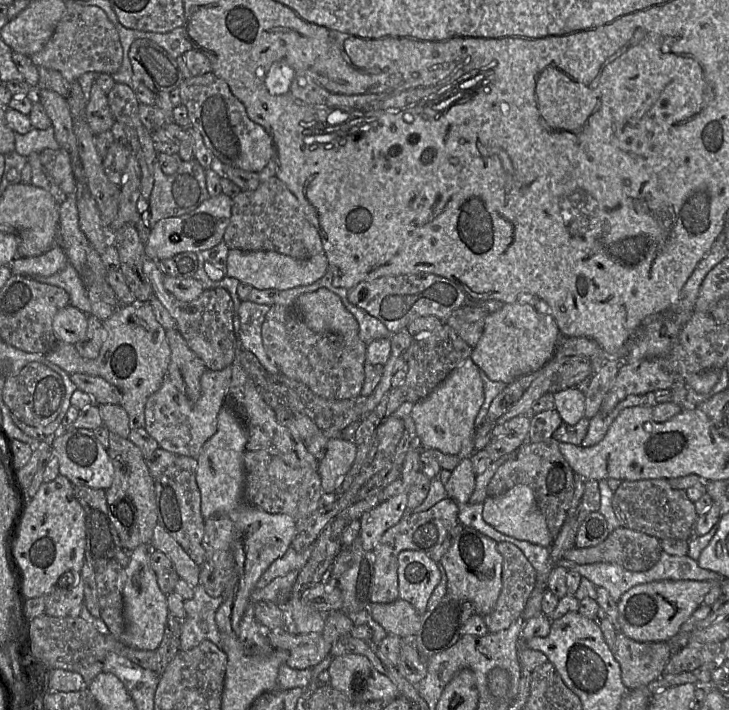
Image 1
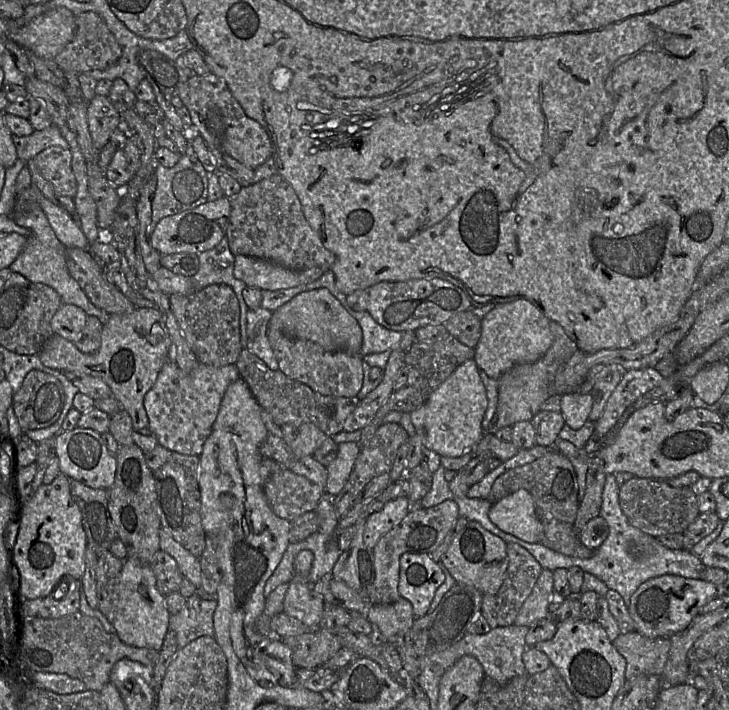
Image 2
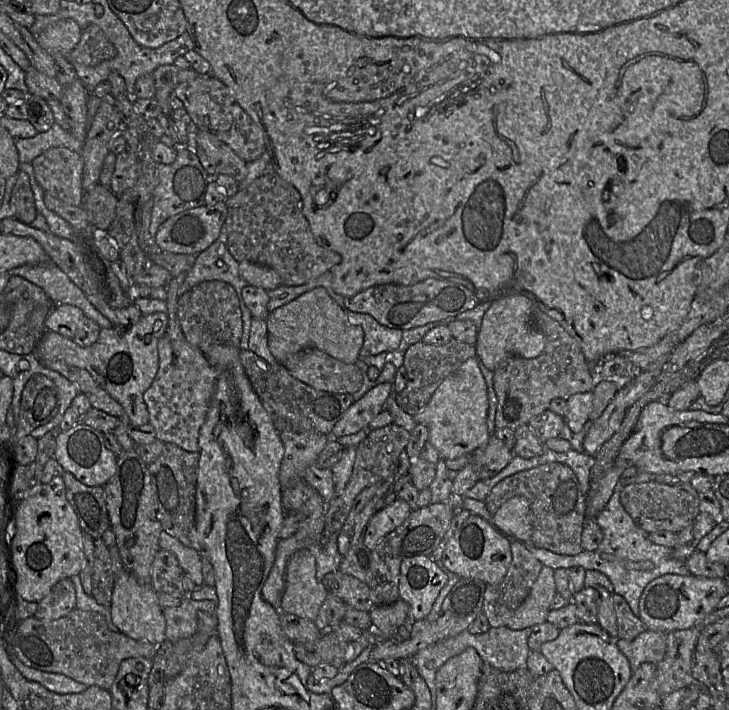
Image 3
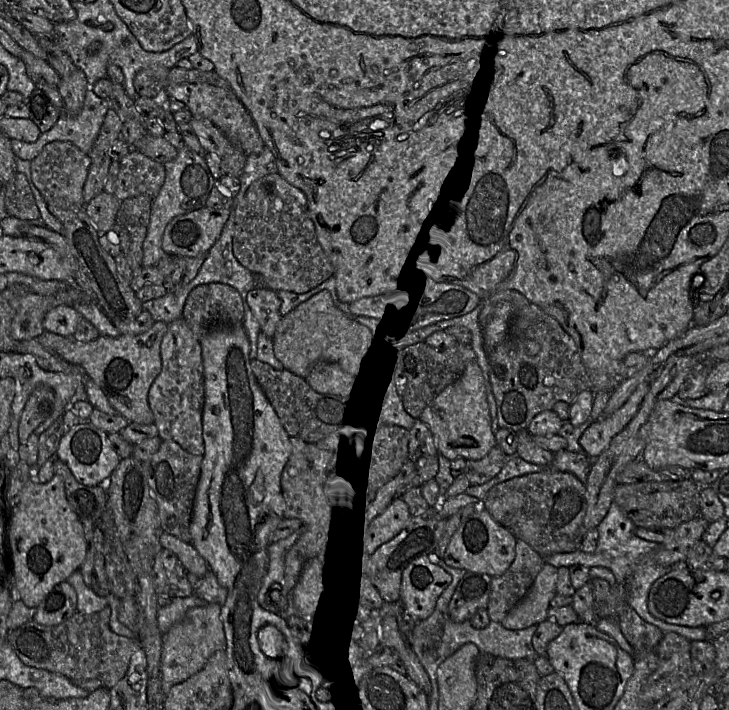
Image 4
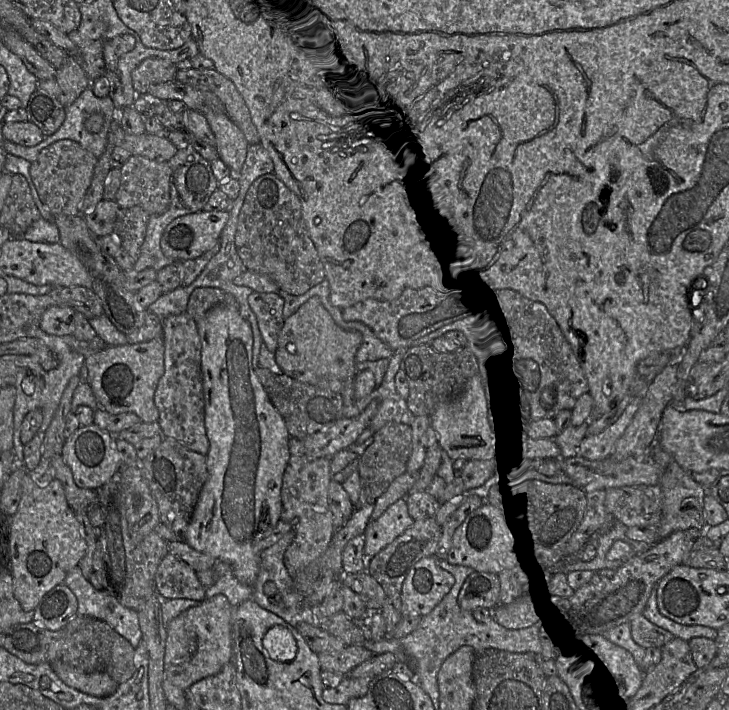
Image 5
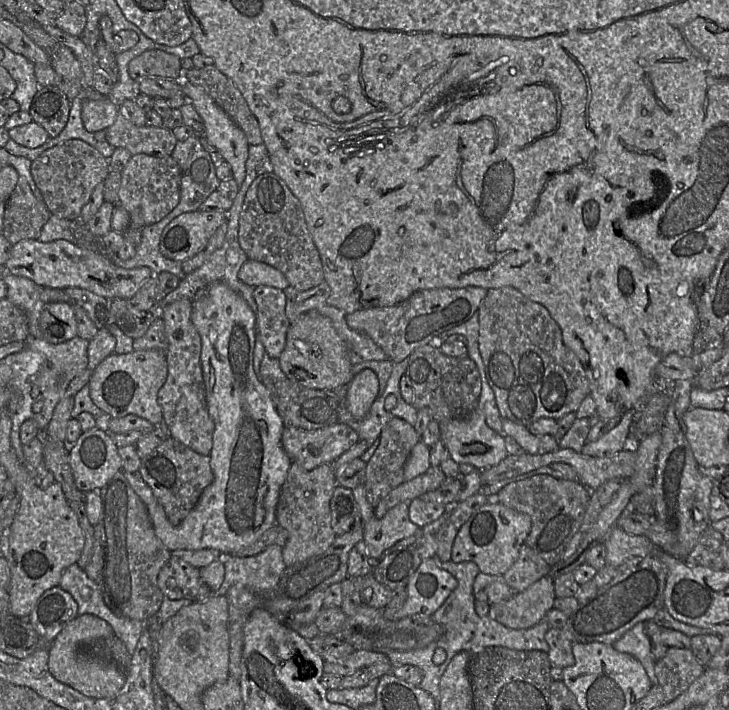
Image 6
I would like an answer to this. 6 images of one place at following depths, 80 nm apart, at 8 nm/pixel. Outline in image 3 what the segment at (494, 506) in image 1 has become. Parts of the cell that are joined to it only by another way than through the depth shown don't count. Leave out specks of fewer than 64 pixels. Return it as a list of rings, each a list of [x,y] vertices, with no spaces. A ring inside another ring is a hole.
[[[524,496],[506,501],[493,515],[494,525],[505,536],[513,536],[521,542],[530,543],[532,535],[532,512]]]

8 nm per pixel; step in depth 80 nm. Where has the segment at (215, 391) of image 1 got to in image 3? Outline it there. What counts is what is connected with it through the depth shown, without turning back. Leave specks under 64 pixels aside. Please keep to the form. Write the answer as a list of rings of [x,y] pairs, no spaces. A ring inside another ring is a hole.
[[[165,334],[158,341],[159,369],[151,384],[144,392],[144,402],[149,411],[149,423],[154,427],[156,438],[188,451],[200,452],[199,435],[214,394],[217,371],[205,355],[190,345],[187,340],[171,342]]]

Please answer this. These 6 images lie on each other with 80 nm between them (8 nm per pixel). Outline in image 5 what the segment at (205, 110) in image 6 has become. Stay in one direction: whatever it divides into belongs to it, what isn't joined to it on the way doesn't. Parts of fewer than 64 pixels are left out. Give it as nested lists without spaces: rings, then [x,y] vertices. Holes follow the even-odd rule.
[[[203,108],[201,112],[215,136],[215,148],[218,157],[229,167],[230,177],[239,180],[245,162],[249,143],[241,129],[226,113]]]

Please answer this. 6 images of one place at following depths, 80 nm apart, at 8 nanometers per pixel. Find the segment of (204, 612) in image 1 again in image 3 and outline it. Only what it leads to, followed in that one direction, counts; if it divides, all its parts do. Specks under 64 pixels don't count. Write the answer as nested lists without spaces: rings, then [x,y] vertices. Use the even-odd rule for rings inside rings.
[[[186,594],[178,606],[163,608],[166,639],[174,644],[182,638],[193,635],[197,630],[198,611],[214,613],[216,607],[217,604],[211,600],[194,600]]]

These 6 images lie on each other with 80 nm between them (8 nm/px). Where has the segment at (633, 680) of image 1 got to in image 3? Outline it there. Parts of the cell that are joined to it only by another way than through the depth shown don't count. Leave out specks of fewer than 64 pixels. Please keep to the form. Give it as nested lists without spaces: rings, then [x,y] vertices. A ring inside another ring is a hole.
[[[646,630],[631,641],[616,639],[616,644],[627,657],[633,673],[645,662],[657,665],[663,660],[667,648],[666,634]]]

